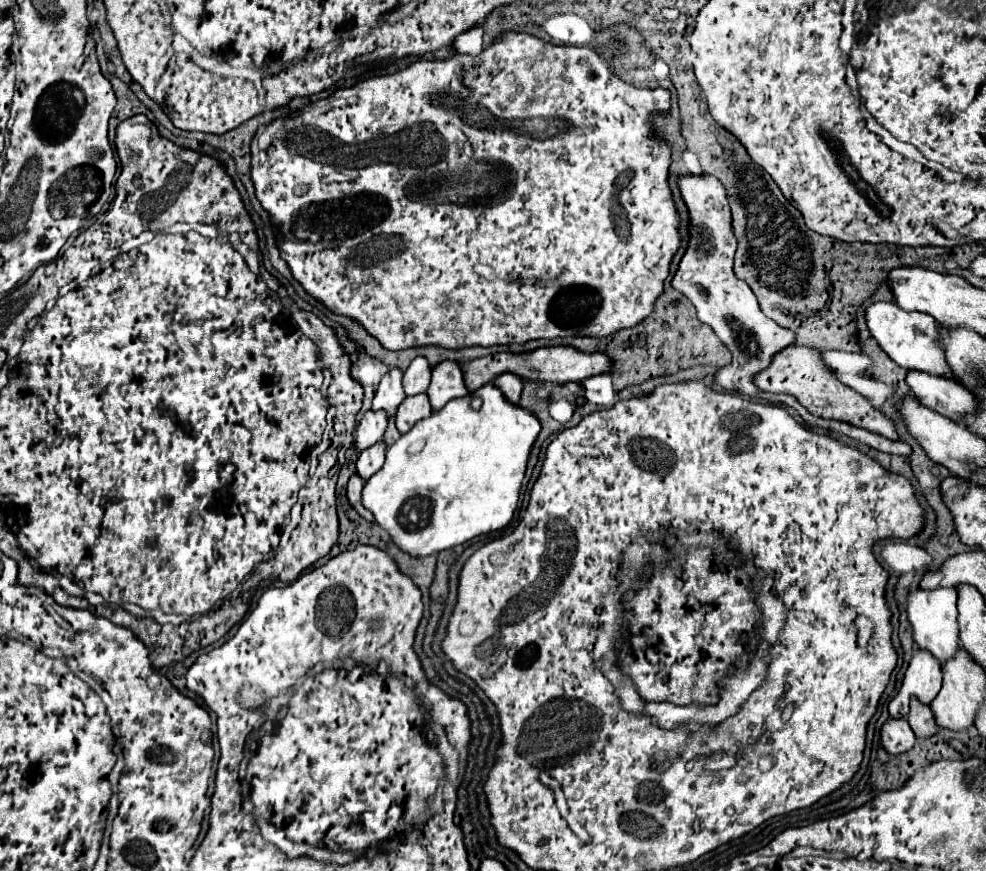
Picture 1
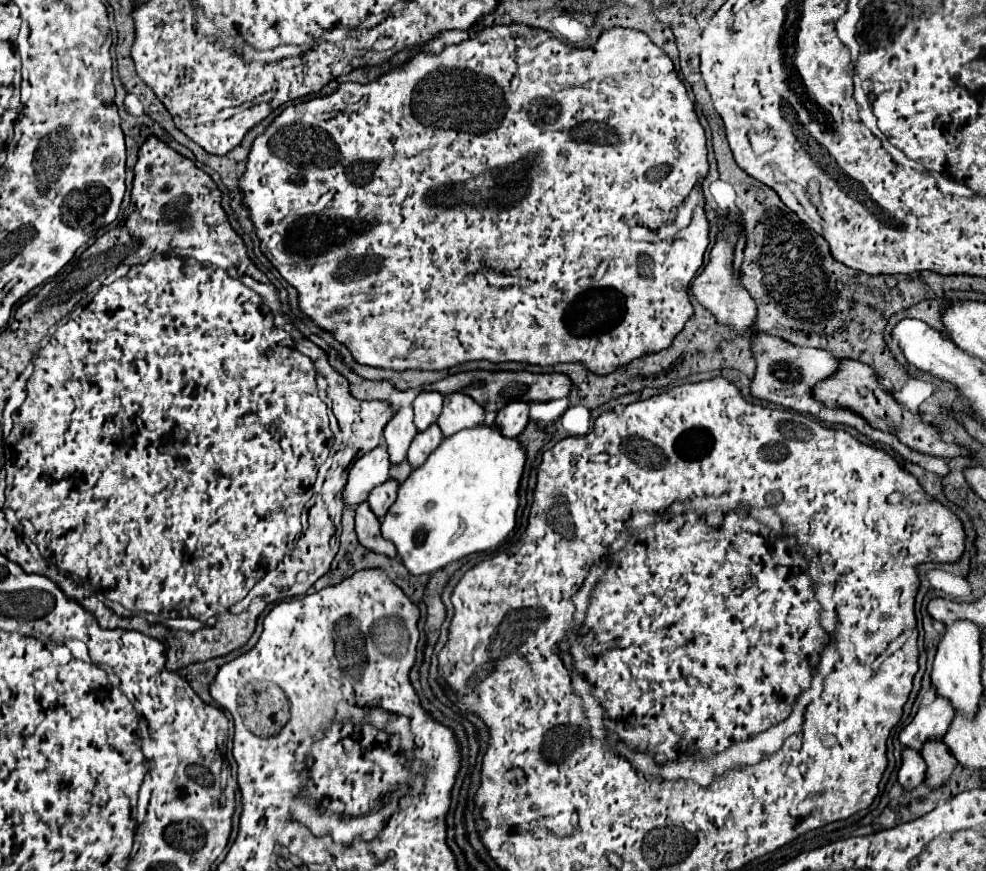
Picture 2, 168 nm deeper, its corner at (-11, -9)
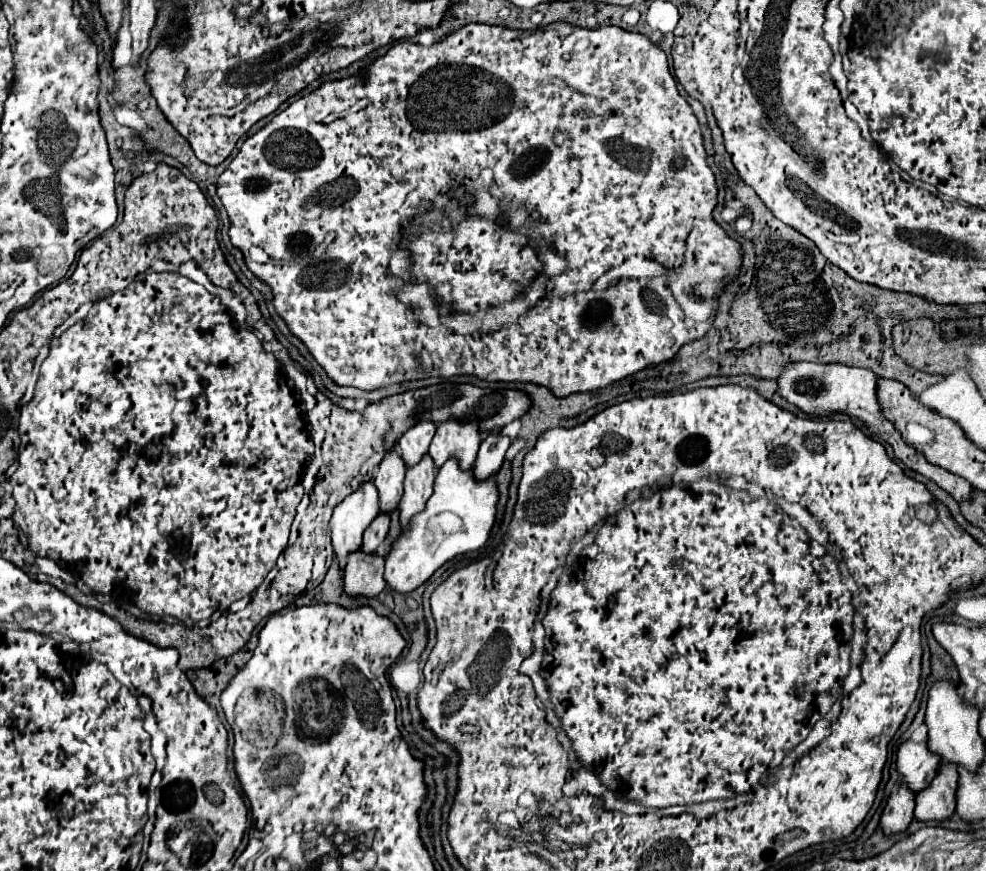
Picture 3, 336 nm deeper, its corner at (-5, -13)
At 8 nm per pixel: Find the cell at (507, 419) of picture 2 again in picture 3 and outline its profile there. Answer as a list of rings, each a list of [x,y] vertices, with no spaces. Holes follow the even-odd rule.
[[[488,433],[484,437],[484,441],[480,443],[478,459],[474,463],[474,475],[478,477],[478,481],[484,481],[486,477],[494,477],[500,471],[510,443],[512,439],[502,437],[500,433]]]

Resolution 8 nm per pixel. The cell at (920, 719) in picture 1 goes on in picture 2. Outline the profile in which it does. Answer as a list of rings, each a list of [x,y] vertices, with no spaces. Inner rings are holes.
[[[928,741],[928,745],[924,745],[924,749],[922,749],[922,757],[928,765],[926,781],[932,787],[938,787],[944,781],[948,781],[952,769],[958,763],[944,741]]]

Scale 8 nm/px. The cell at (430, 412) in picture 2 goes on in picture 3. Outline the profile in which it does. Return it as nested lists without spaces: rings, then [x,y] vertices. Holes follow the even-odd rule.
[[[422,421],[418,425],[414,425],[412,429],[408,429],[400,441],[398,441],[398,449],[400,449],[400,457],[404,461],[404,465],[410,469],[410,465],[418,465],[418,461],[422,459],[422,455],[428,453],[428,445],[434,437],[436,425],[430,421]]]

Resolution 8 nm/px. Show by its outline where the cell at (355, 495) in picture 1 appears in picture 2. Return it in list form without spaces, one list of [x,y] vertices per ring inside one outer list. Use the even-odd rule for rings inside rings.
[[[364,501],[364,505],[360,505],[360,509],[356,509],[356,535],[364,547],[368,547],[376,553],[384,553],[388,557],[396,557],[396,547],[392,545],[392,541],[382,537],[380,521],[368,509],[366,501]]]

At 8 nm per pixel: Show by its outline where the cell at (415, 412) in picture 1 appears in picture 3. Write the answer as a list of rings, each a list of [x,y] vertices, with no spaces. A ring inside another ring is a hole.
[[[424,455],[416,467],[410,467],[406,471],[404,497],[400,501],[400,527],[402,529],[410,525],[410,517],[414,517],[426,507],[426,501],[430,499],[430,493],[434,487],[434,477],[436,477],[436,469],[430,455]]]

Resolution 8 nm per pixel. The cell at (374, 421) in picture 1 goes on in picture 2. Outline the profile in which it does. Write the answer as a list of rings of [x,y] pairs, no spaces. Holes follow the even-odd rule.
[[[380,443],[376,449],[356,459],[350,467],[348,485],[344,489],[344,501],[350,505],[360,505],[362,501],[366,501],[368,491],[388,479],[388,469],[388,451],[384,449],[384,443]]]

